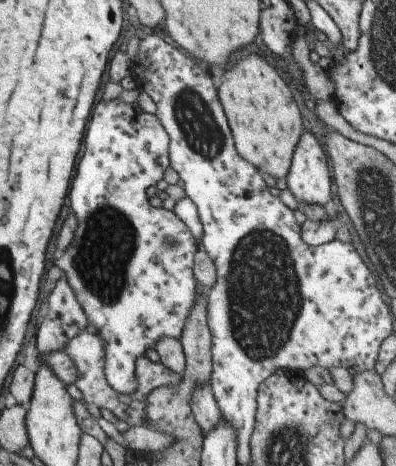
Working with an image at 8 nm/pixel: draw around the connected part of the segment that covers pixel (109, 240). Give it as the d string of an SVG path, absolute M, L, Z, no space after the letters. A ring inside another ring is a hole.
M116 97L108 101L99 101L94 106L92 119L88 122L88 130L86 130L86 136L84 136L84 154L82 154L82 158L76 166L76 174L74 174L74 180L72 180L72 186L70 186L70 206L77 218L77 229L72 244L65 250L64 256L54 262L56 266L63 270L64 276L68 279L79 303L83 306L89 323L98 328L97 333L105 340L105 377L108 384L121 393L131 393L137 387L134 362L136 362L136 358L145 354L146 348L154 348L162 337L181 338L188 313L197 295L197 281L193 273L193 266L198 246L193 234L190 232L188 225L184 224L174 211L151 206L149 198L146 197L148 186L158 184L164 176L166 168L171 166L169 142L168 133L160 119L155 114L142 110L138 102L126 103Z

